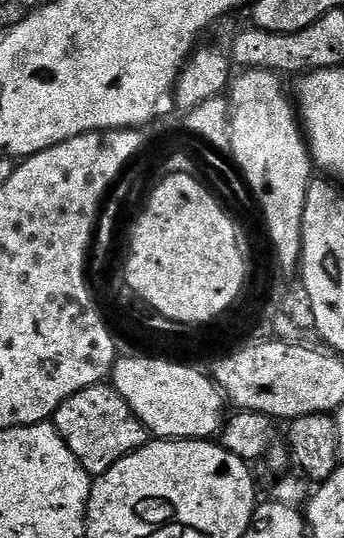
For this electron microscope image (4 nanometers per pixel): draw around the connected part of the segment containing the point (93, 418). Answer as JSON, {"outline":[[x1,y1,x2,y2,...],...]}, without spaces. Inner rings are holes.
{"outline":[[103,381,68,397,60,409,56,409,52,426,66,443,66,449,76,457,83,469,97,477,103,475,116,461,134,451,139,451,148,441,146,427,132,413,128,401,109,382]]}

